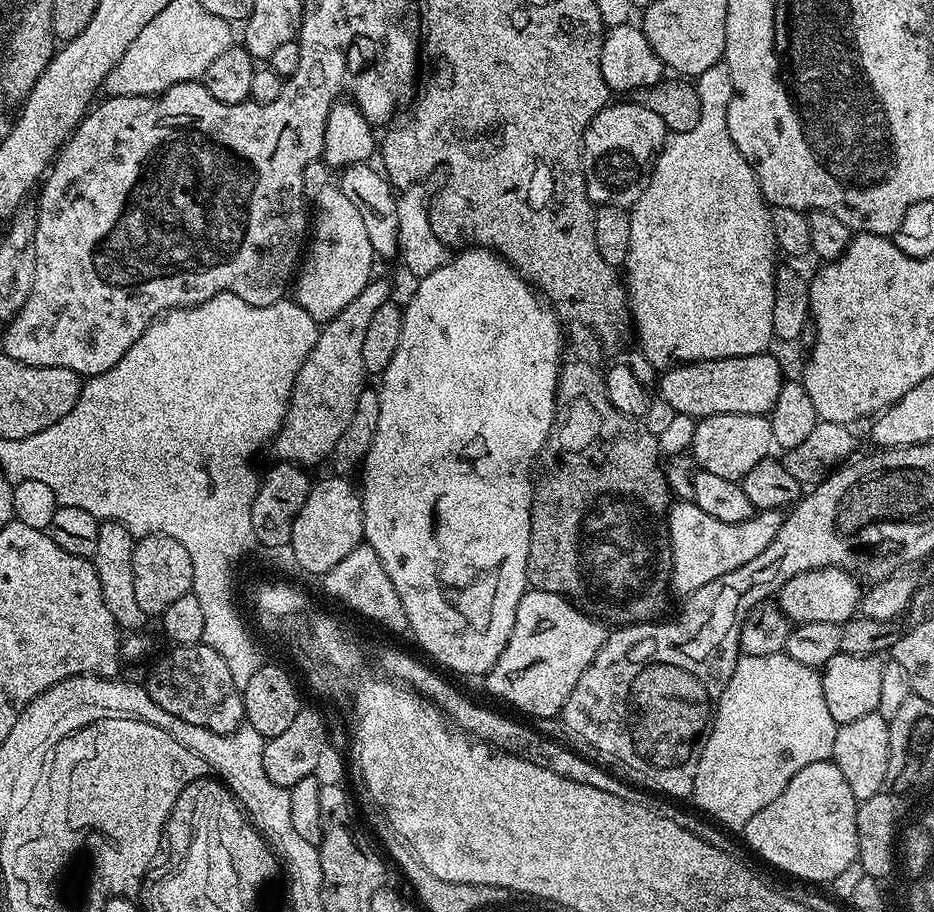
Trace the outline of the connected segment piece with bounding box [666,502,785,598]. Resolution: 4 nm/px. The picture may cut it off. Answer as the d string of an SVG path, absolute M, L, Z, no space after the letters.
M691 502L679 504L673 503L668 509L666 517L666 535L670 541L670 588L680 598L691 596L694 590L706 586L706 582L714 582L714 578L722 578L722 574L730 574L738 570L738 566L746 566L750 558L758 558L770 542L778 534L778 530L784 524L785 513L774 508L765 508L757 511L746 522L718 522L718 518L710 518L706 510L698 510L698 506Z

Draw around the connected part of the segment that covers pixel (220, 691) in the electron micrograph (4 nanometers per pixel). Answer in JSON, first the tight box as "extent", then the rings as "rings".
{"extent":[144,642,245,735],"rings":[[[203,642],[177,645],[171,650],[151,668],[144,681],[151,701],[168,714],[212,733],[228,735],[241,727],[245,721],[243,693],[234,685],[234,678],[218,652]]]}

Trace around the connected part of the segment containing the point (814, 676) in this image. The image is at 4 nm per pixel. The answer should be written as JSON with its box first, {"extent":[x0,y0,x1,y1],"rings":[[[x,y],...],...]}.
{"extent":[691,651,837,830],"rings":[[[785,651],[762,654],[761,656],[741,655],[734,666],[734,674],[730,674],[730,682],[726,682],[726,690],[722,690],[722,698],[718,702],[716,714],[712,718],[712,727],[708,729],[708,741],[704,744],[702,758],[698,762],[698,774],[694,778],[694,790],[691,799],[696,800],[697,806],[701,808],[699,811],[705,817],[715,821],[717,825],[728,830],[733,830],[732,828],[743,830],[746,822],[750,822],[750,818],[754,818],[754,814],[758,814],[758,810],[762,810],[762,806],[770,806],[770,802],[774,802],[774,798],[778,798],[778,794],[782,794],[782,790],[786,790],[790,778],[794,778],[794,774],[798,774],[798,770],[806,770],[806,766],[810,766],[814,762],[832,759],[834,734],[837,727],[834,718],[830,716],[829,707],[826,706],[821,673],[817,669],[795,661]]]}

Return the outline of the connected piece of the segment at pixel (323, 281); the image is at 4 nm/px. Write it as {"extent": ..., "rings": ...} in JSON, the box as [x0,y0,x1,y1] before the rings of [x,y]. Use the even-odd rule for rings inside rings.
{"extent":[294,186,374,322],"rings":[[[329,186],[314,198],[314,223],[306,251],[294,276],[295,303],[300,304],[318,322],[335,320],[343,308],[350,306],[358,294],[373,279],[374,253],[358,210],[338,186]]]}

